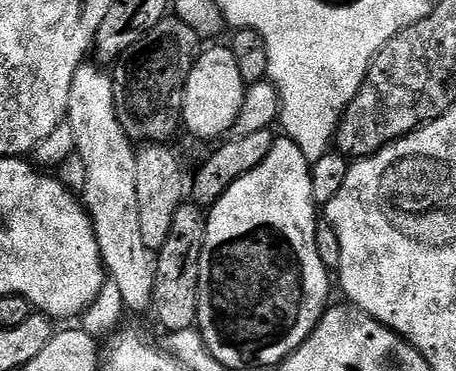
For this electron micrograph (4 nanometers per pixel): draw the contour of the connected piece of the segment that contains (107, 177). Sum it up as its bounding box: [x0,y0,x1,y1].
[66,63,156,313]

